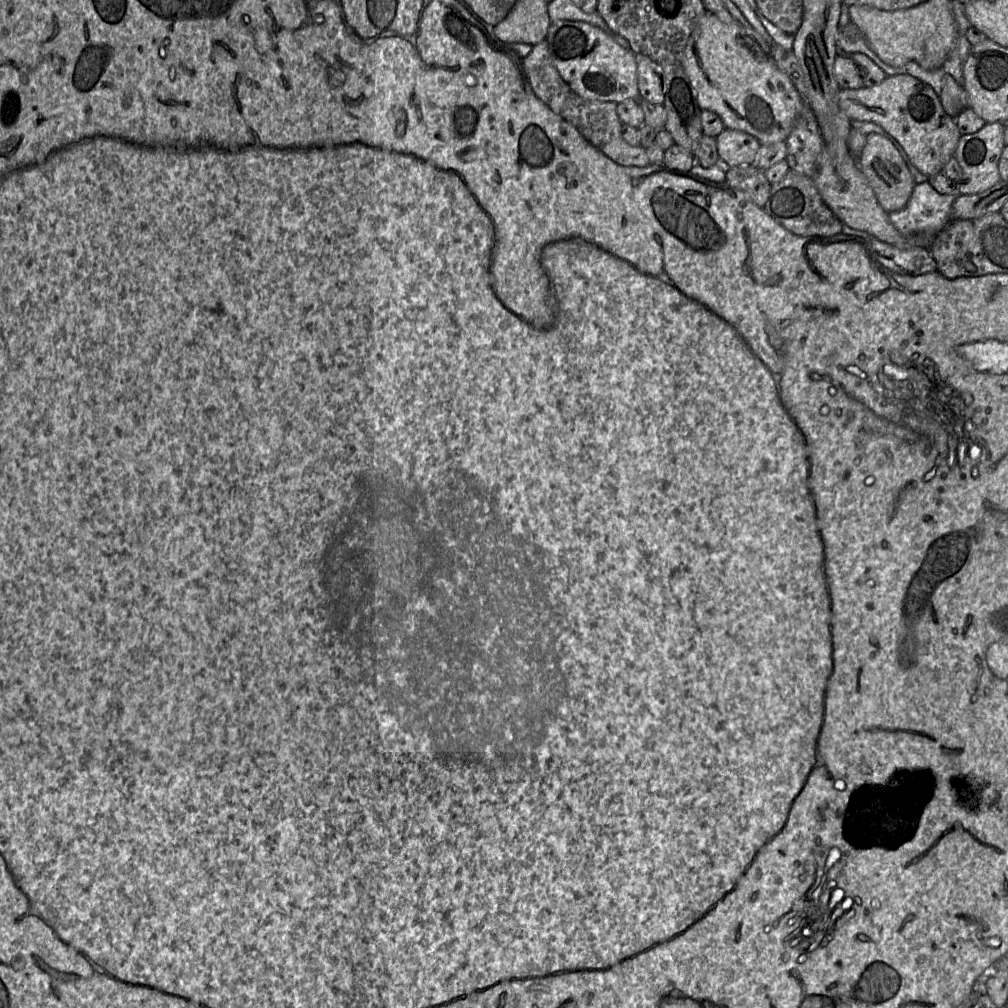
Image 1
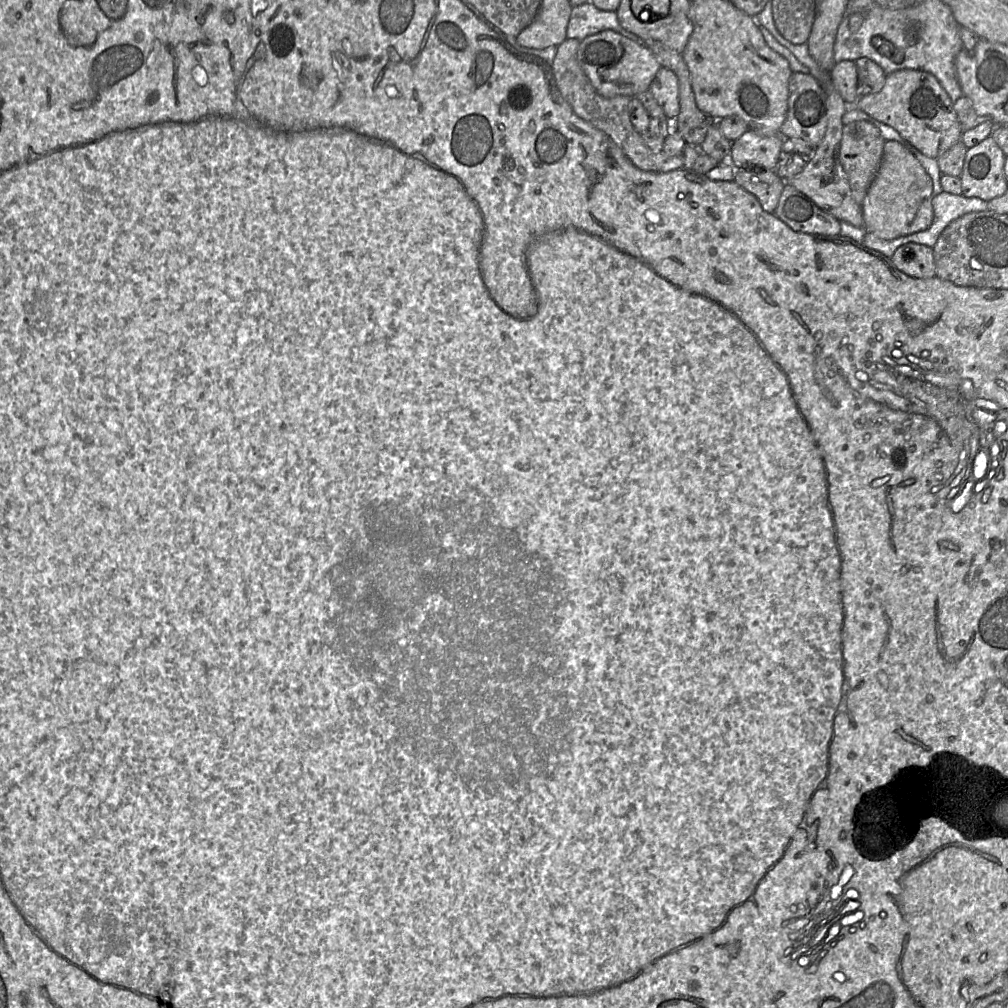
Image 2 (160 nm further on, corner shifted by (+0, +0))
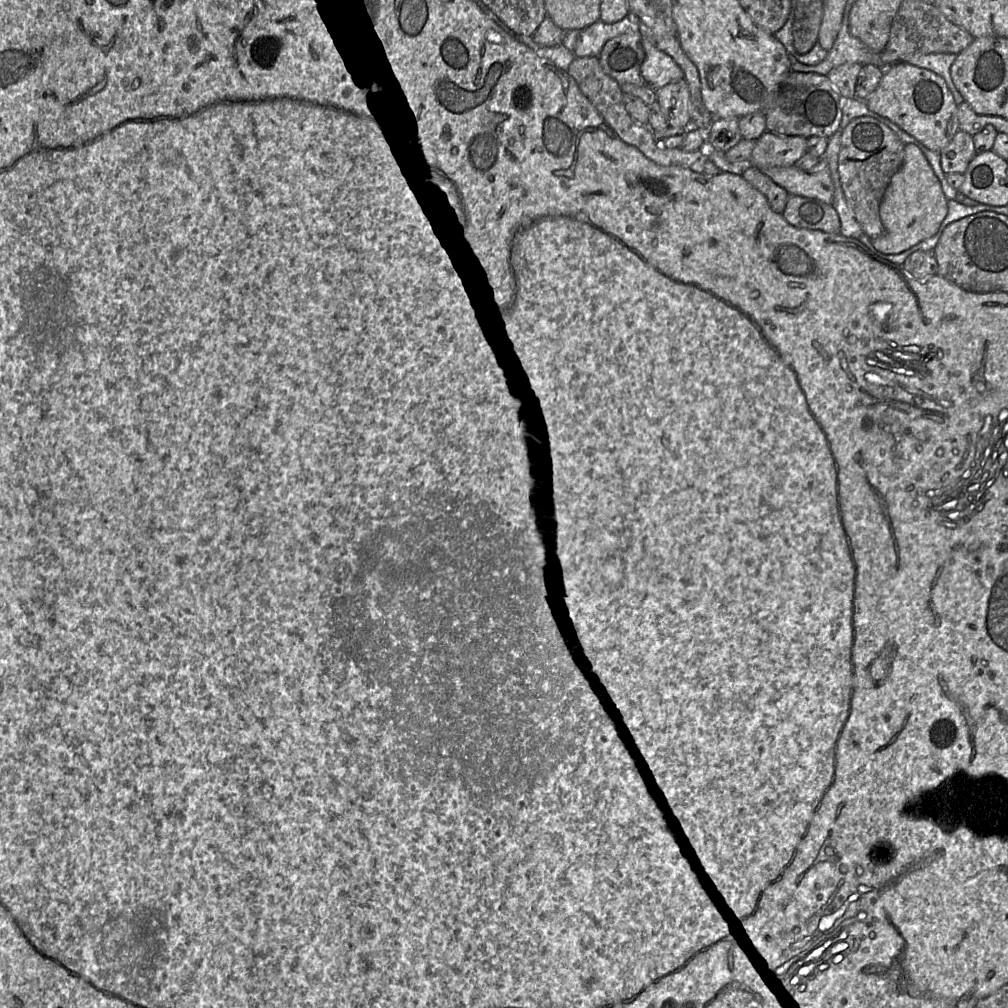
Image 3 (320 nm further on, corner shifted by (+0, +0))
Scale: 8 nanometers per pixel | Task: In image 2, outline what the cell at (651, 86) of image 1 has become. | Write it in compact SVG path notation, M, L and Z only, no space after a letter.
M661 67L648 91L663 109L664 115L670 120L675 120L679 114L679 86L676 74Z

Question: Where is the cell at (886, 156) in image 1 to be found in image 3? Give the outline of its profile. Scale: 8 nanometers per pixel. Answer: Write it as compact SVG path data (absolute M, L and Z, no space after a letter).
M905 144L902 166L892 177L880 204L883 233L871 238L872 244L884 254L899 254L933 237L947 212L948 199L924 153L914 144Z

